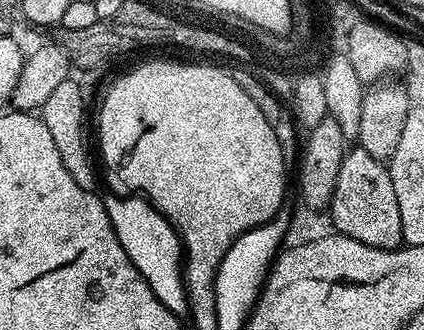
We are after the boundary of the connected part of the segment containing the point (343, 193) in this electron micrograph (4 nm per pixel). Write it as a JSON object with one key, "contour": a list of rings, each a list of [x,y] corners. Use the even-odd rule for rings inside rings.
{"contour":[[[359,145],[345,150],[344,160],[338,169],[338,181],[334,185],[334,193],[330,204],[332,223],[337,232],[349,235],[371,247],[394,251],[404,243],[402,231],[402,217],[399,216],[398,197],[396,196],[395,183],[391,180],[391,173],[385,160],[375,159]]]}

